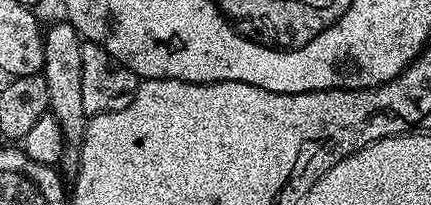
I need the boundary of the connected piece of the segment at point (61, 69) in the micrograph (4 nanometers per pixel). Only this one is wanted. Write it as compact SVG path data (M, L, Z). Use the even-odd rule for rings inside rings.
M60 20L53 27L44 31L45 61L44 76L47 80L49 113L55 116L57 127L61 129L61 138L65 142L65 151L59 163L66 179L76 178L81 163L81 145L87 132L90 115L83 108L83 54L81 52L82 36L68 20Z

